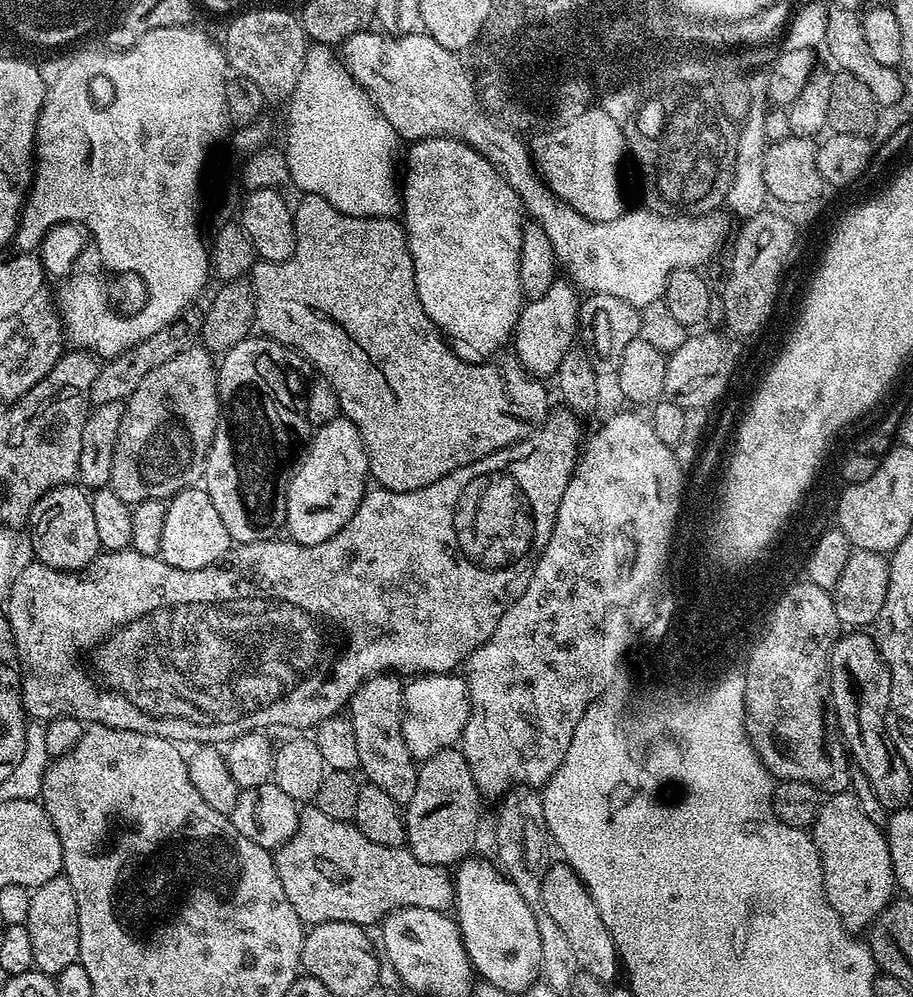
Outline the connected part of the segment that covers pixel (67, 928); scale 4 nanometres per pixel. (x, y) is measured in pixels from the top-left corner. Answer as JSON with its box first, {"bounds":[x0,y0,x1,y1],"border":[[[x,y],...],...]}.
{"bounds":[27,874,80,977],"border":[[[61,874],[47,880],[32,892],[27,926],[30,943],[34,946],[34,965],[39,971],[55,977],[57,972],[66,970],[66,966],[77,963],[80,955],[78,906],[67,876]]]}

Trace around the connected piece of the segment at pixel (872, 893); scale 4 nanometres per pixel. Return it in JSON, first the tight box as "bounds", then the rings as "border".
{"bounds":[810,791,894,929],"border":[[[851,791],[829,795],[821,803],[810,835],[822,862],[824,897],[843,920],[845,929],[867,929],[894,896],[887,835],[862,814],[862,806]]]}

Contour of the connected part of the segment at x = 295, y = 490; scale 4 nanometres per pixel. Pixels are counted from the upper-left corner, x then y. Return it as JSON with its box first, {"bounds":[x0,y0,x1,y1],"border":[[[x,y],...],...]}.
{"bounds":[286,418,370,544],"border":[[[337,418],[319,425],[315,432],[288,481],[286,532],[297,544],[326,542],[334,535],[358,510],[366,495],[364,483],[370,480],[368,451],[364,449],[360,431],[349,420]]]}

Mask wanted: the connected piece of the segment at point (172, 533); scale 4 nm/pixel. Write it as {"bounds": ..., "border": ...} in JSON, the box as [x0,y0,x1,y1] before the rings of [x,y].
{"bounds":[160,486,230,570],"border":[[[195,486],[182,490],[167,501],[166,527],[162,530],[160,556],[178,570],[198,570],[221,560],[230,550],[230,541],[214,502],[210,502],[207,491]]]}

